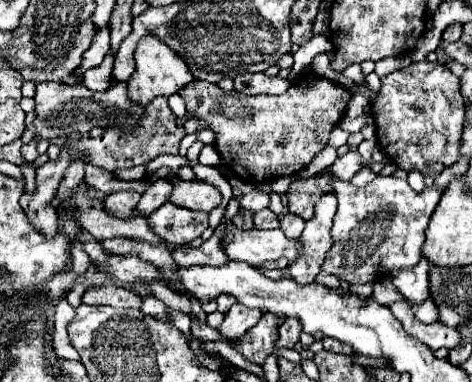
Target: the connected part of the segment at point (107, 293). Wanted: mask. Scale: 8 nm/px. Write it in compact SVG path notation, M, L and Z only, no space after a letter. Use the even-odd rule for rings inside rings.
M108 285L108 287L90 287L86 289L82 303L86 305L112 305L116 309L140 309L142 297L130 289Z

